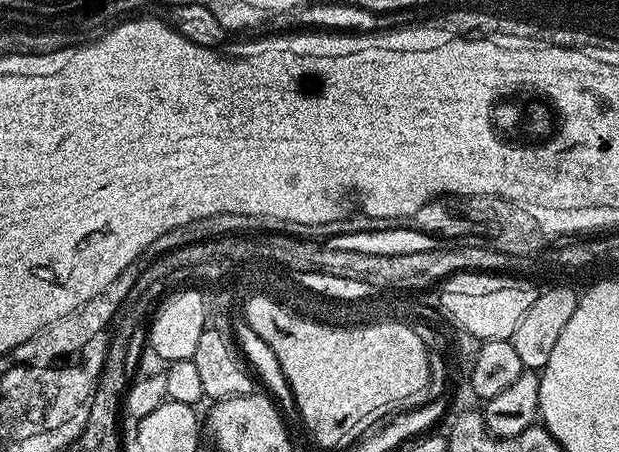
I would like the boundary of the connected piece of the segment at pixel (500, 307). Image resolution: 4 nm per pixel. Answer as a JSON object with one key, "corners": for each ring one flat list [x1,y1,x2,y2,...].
{"corners":[[459,271,441,282,438,290,436,303,441,313,476,341,511,339,514,329,518,329,518,321,526,317,526,309,534,305,538,294,538,287,524,279,515,279,512,273,490,271]]}

